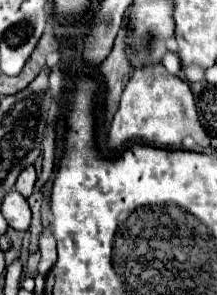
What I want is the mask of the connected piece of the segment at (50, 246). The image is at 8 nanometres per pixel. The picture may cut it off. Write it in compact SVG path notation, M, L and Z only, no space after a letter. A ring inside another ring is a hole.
M43 233L41 239L39 239L39 245L41 245L41 255L43 255L41 257L41 265L39 265L39 273L47 275L51 265L55 263L55 257L57 257L57 253L55 253L55 239L51 235Z

